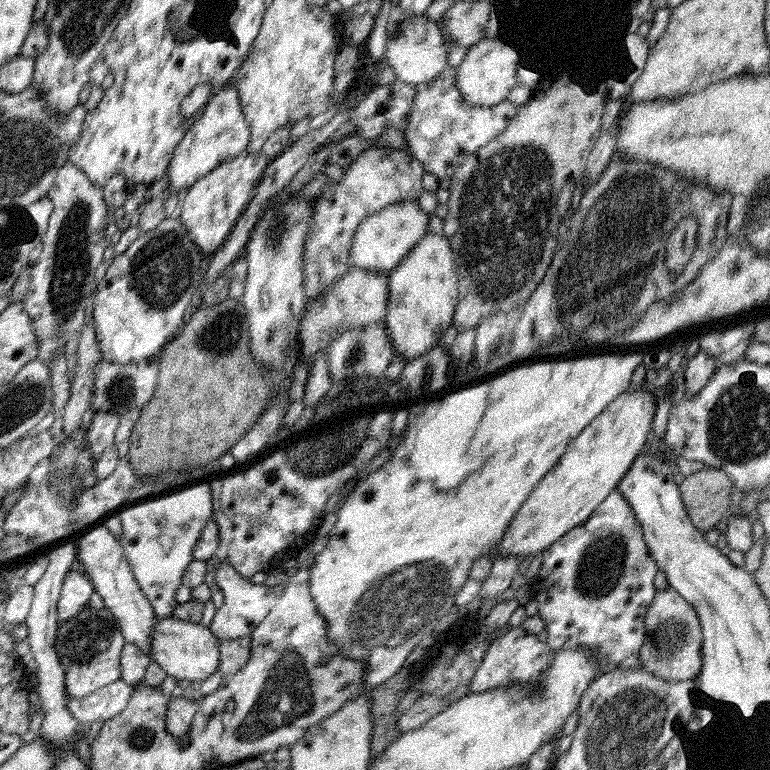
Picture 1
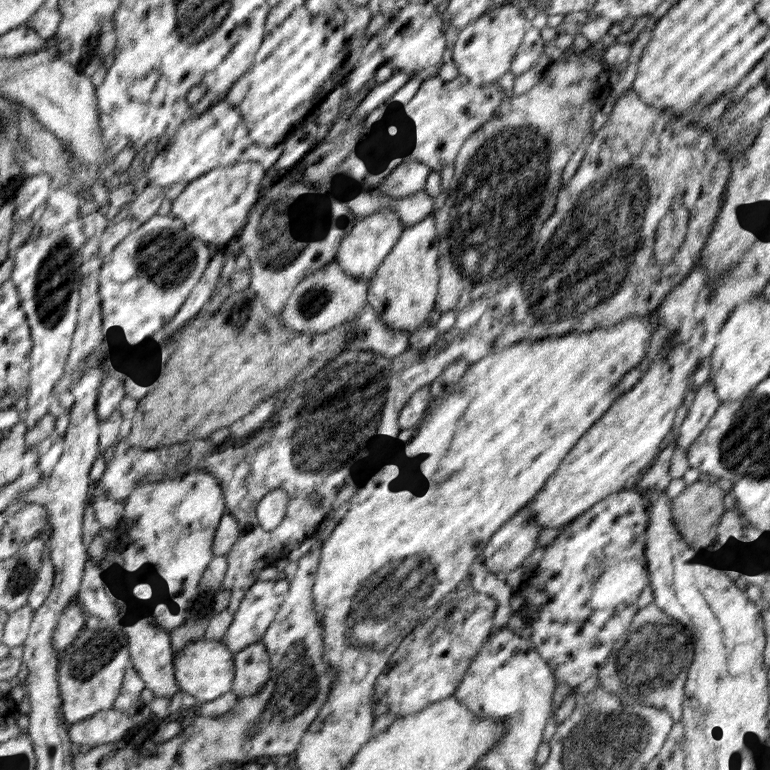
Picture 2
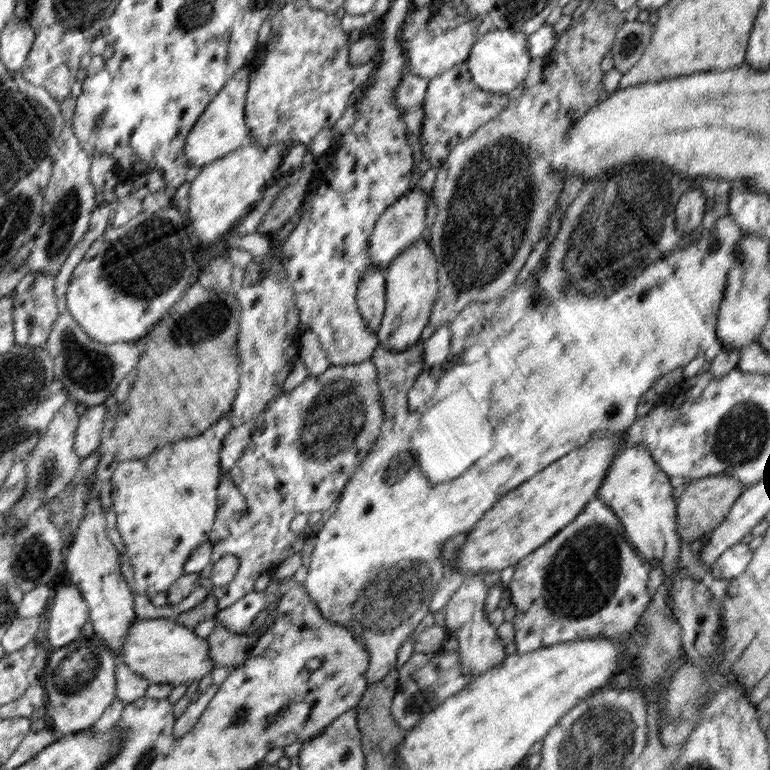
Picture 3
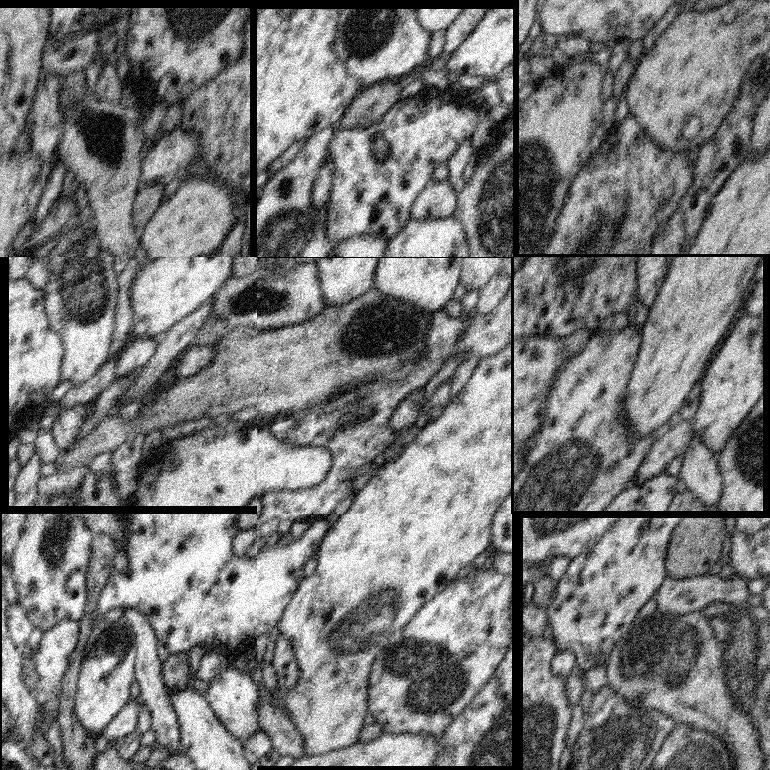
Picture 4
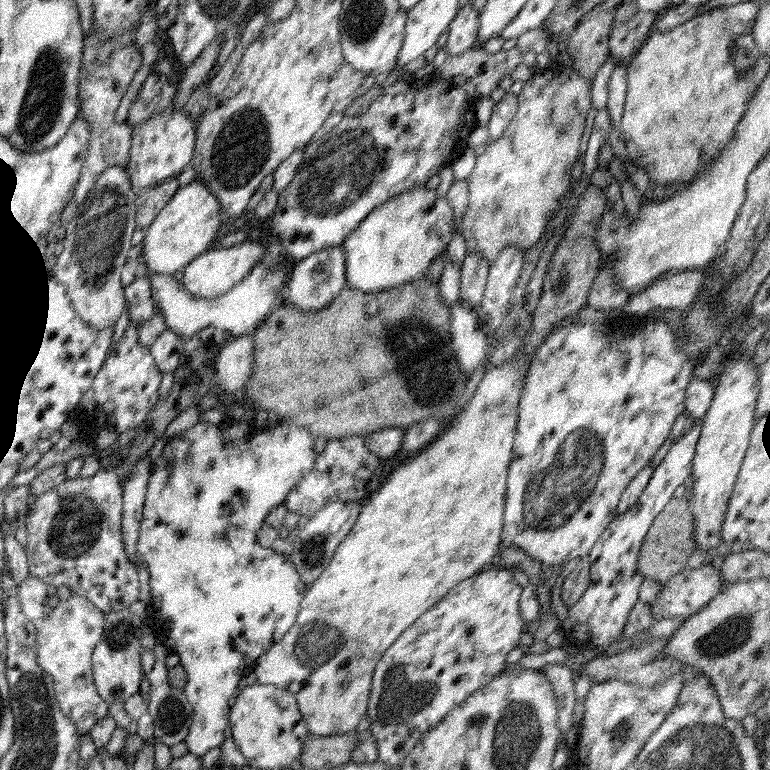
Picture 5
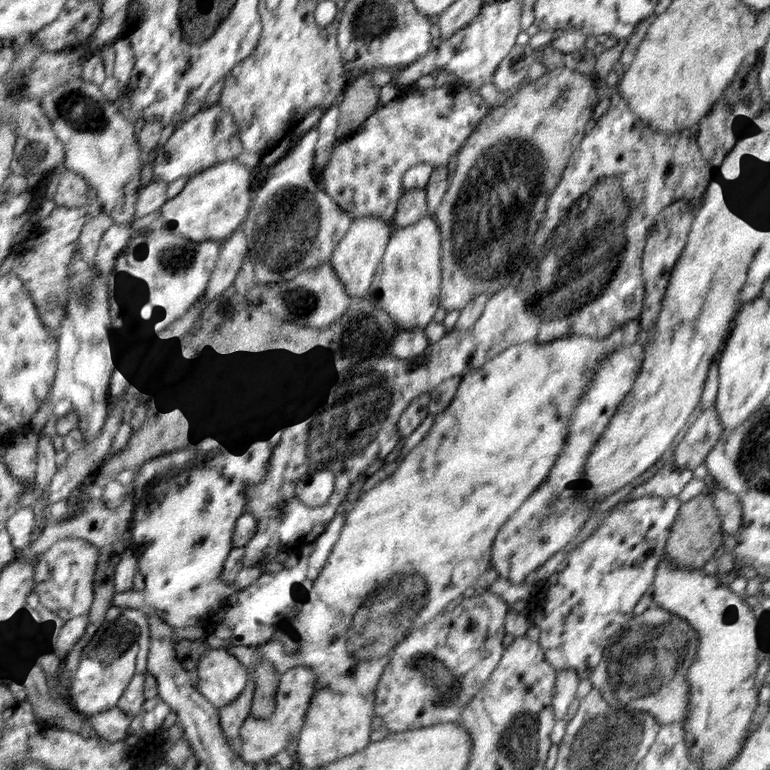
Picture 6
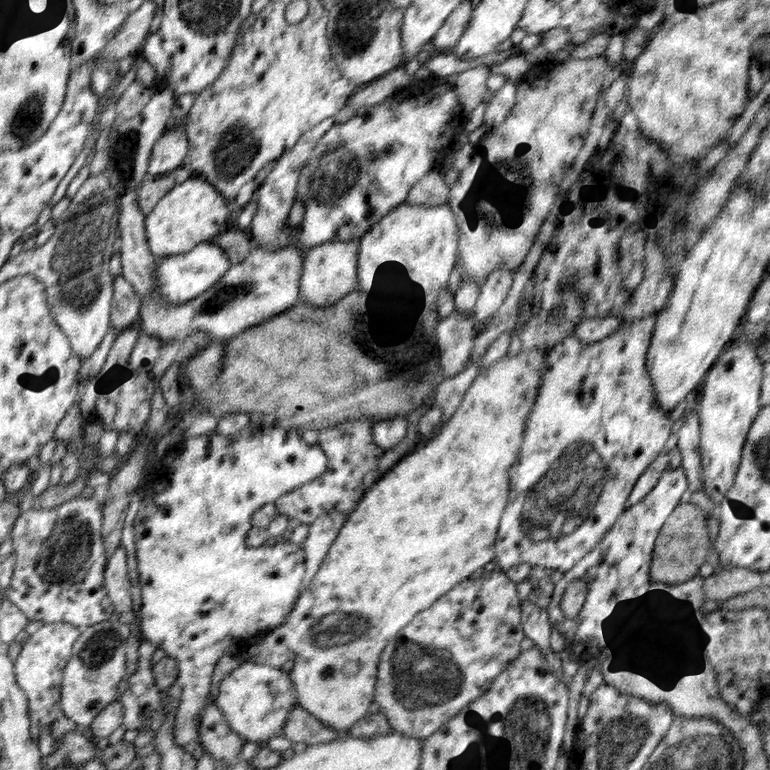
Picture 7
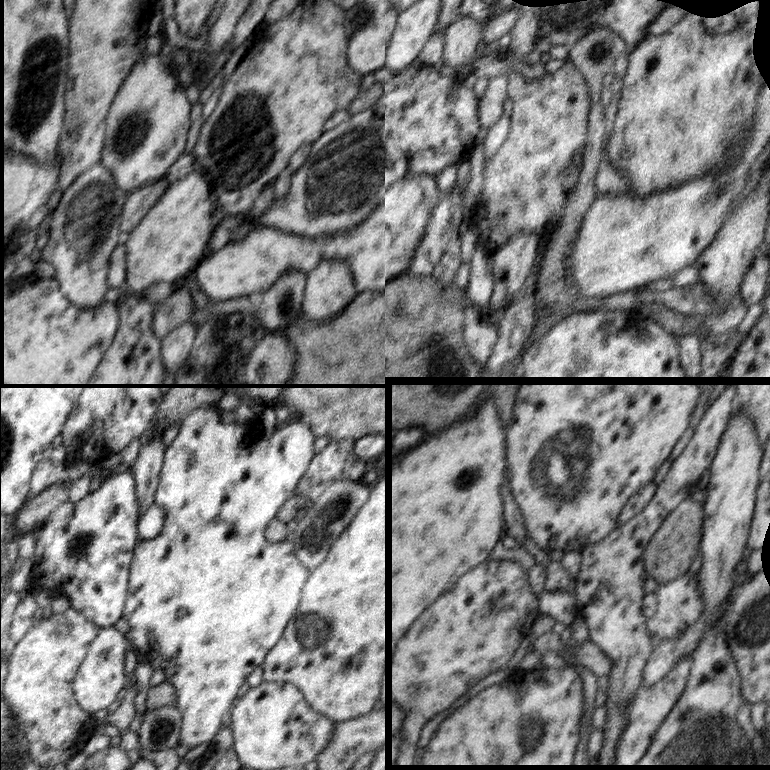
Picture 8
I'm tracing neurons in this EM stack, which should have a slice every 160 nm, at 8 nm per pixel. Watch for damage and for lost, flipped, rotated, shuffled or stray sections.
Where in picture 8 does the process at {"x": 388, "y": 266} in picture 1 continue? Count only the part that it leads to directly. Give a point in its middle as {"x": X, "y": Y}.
{"x": 329, "y": 288}

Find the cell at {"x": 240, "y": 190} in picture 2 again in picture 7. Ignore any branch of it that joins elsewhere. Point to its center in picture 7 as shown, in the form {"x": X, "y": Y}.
{"x": 194, "y": 210}

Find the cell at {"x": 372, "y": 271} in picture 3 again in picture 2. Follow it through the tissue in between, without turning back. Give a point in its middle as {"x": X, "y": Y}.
{"x": 329, "y": 297}

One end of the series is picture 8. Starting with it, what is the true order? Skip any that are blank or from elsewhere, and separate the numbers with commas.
8, 5, 7, 4, 6, 2, 1, 3

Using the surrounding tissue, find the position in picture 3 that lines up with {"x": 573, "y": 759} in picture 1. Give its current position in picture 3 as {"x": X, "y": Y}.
{"x": 545, "y": 769}

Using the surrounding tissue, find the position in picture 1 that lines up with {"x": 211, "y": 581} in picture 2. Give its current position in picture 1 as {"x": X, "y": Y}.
{"x": 206, "y": 576}

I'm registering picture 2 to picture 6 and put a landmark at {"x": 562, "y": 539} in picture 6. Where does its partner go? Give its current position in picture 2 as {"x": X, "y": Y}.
{"x": 557, "y": 533}

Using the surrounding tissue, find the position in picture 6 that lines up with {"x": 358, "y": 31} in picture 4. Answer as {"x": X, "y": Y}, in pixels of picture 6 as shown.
{"x": 354, "y": 19}

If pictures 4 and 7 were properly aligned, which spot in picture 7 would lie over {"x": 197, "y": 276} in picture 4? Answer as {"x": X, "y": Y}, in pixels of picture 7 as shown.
{"x": 185, "y": 273}

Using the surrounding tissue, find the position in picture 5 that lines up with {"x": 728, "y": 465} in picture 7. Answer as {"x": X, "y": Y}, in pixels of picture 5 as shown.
{"x": 727, "y": 453}

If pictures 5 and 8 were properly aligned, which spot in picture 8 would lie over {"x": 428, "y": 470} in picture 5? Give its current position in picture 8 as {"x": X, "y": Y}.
{"x": 425, "y": 459}

